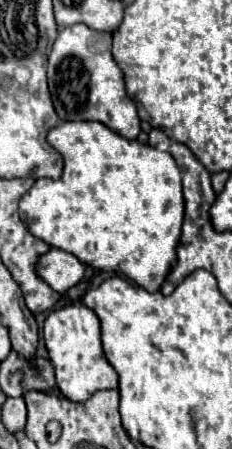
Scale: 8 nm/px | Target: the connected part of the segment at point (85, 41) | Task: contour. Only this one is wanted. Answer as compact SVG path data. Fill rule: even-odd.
M83 23L59 29L47 65L53 107L61 121L99 121L125 139L137 139L141 131L137 107L125 93L123 73L111 55L111 41L111 33L93 31Z

